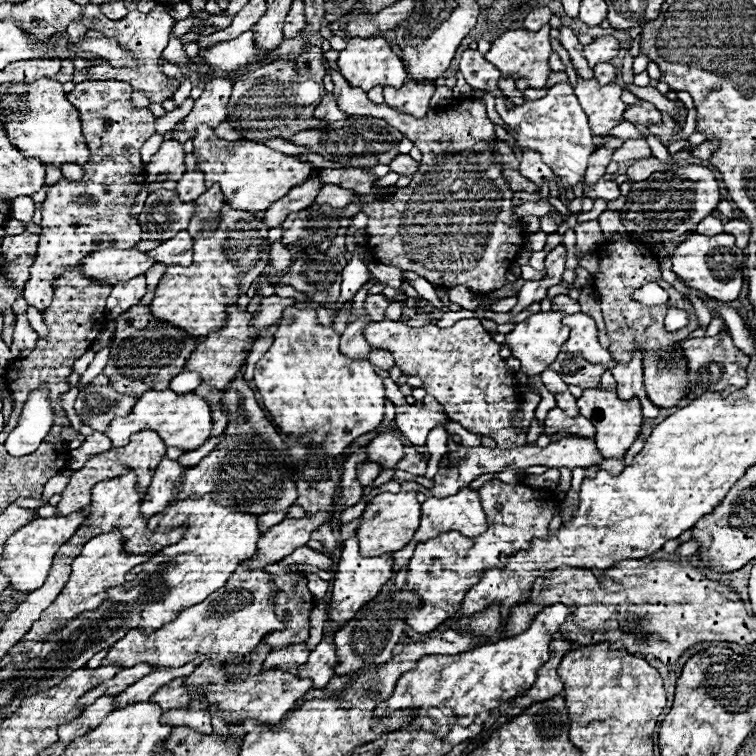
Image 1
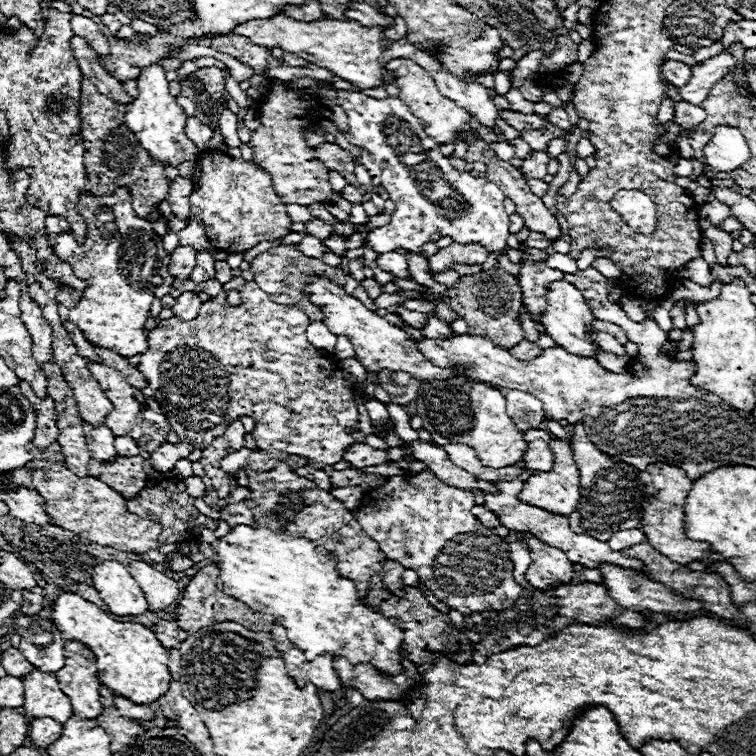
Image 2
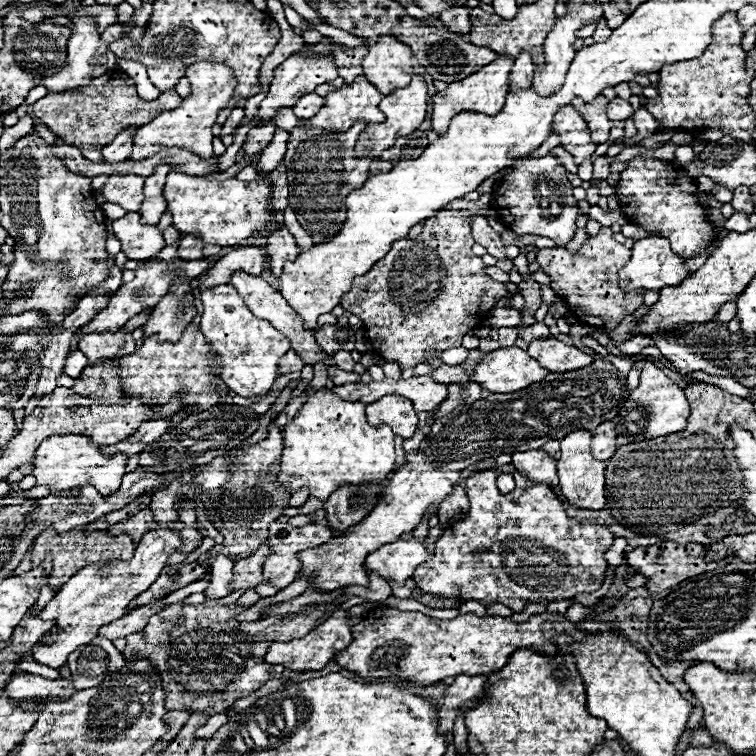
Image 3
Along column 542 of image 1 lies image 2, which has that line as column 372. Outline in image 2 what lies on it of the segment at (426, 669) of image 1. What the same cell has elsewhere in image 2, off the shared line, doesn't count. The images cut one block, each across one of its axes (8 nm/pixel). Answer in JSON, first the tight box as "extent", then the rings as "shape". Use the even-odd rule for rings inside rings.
{"extent":[210,524,402,676],"shape":[[[246,524],[230,528],[226,536],[210,546],[218,556],[222,592],[242,600],[256,612],[276,616],[276,622],[288,630],[290,642],[304,652],[306,660],[328,652],[346,658],[350,664],[368,662],[390,676],[402,672],[402,630],[358,600],[354,582],[338,574],[338,560],[324,546]]]}

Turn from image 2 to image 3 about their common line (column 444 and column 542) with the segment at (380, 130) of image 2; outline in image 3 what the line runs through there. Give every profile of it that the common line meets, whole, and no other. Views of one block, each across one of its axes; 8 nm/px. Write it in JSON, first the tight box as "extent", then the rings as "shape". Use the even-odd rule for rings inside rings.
{"extent":[494,152,578,248],"shape":[[[550,152],[534,160],[516,158],[512,166],[514,170],[504,176],[504,182],[494,194],[498,216],[516,234],[546,236],[550,240],[556,240],[558,248],[566,248],[578,228],[578,204],[572,196],[572,184],[566,178],[566,168]]]}

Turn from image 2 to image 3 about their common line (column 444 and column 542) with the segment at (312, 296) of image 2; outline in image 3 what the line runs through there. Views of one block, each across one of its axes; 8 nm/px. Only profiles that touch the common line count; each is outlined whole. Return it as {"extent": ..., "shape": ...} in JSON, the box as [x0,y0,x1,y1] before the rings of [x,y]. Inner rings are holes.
{"extent":[472,346,548,394],"shape":[[[512,346],[500,348],[482,358],[482,364],[474,368],[472,382],[478,382],[482,390],[508,394],[516,392],[516,388],[526,388],[536,380],[542,380],[548,370],[540,368],[536,360],[528,356],[528,352]]]}

